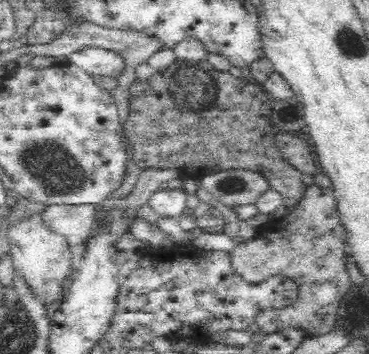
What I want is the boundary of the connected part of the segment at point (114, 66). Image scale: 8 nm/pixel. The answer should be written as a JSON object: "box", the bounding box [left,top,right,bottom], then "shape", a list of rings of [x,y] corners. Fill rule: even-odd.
{"box":[67,47,125,79],"shape":[[[88,47],[68,55],[67,63],[75,64],[89,75],[119,79],[125,67],[125,60],[114,51]]]}

